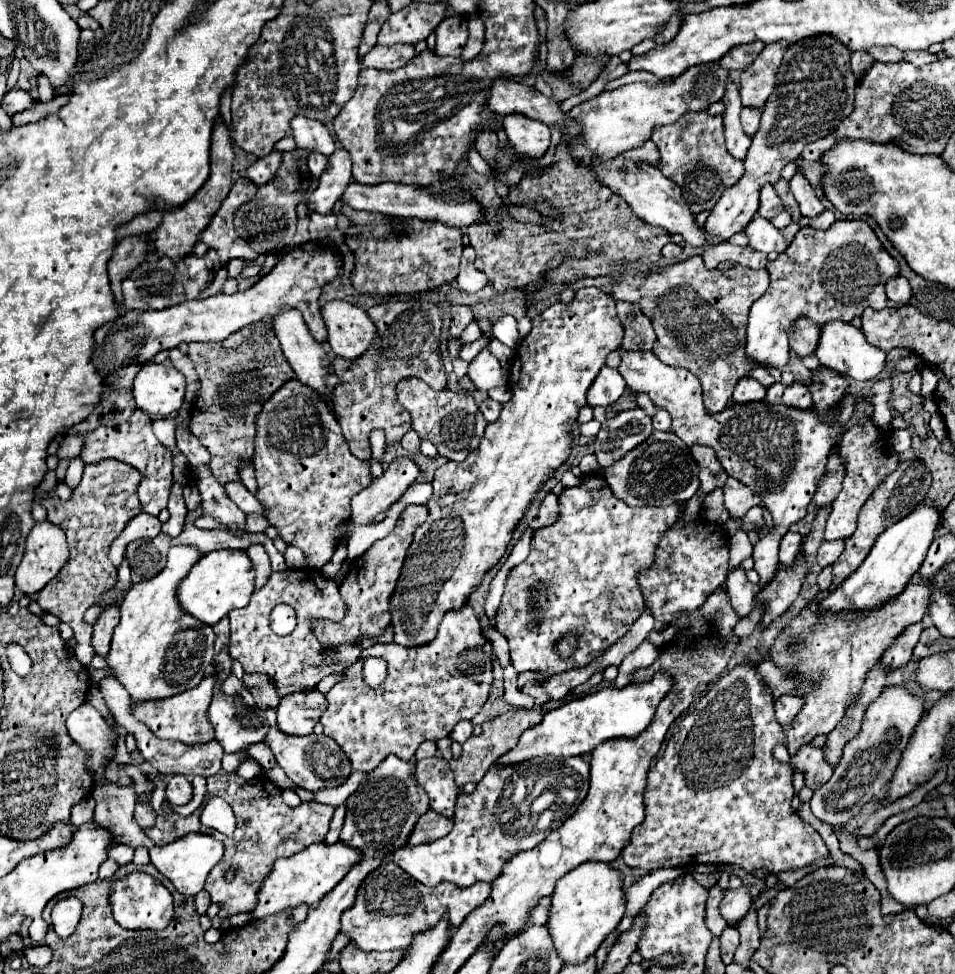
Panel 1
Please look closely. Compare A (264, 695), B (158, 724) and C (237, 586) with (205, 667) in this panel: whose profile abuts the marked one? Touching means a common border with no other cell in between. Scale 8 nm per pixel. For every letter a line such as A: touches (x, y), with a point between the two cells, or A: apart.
A: apart
B: touches (172, 695)
C: touches (179, 600)

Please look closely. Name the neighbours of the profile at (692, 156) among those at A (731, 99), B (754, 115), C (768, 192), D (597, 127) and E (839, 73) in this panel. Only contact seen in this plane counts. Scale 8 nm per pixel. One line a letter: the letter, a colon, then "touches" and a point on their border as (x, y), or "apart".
A: touches (724, 143)
B: apart
C: apart
D: touches (676, 121)
E: touches (729, 187)

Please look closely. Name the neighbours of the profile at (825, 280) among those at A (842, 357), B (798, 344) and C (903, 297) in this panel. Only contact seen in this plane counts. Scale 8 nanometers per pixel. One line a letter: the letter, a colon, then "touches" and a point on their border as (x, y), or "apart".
A: touches (835, 319)
B: touches (794, 323)
C: touches (885, 284)

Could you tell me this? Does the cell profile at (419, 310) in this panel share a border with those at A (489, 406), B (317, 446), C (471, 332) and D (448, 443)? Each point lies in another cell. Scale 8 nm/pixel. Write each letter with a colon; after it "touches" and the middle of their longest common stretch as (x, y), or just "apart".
A: apart
B: touches (345, 438)
C: apart
D: touches (399, 400)

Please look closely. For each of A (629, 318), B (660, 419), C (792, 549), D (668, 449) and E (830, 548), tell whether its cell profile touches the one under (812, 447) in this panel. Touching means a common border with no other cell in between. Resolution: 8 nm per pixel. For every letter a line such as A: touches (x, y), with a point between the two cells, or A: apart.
A: touches (635, 349)
B: touches (669, 415)
C: touches (778, 549)
D: touches (680, 439)
E: apart

